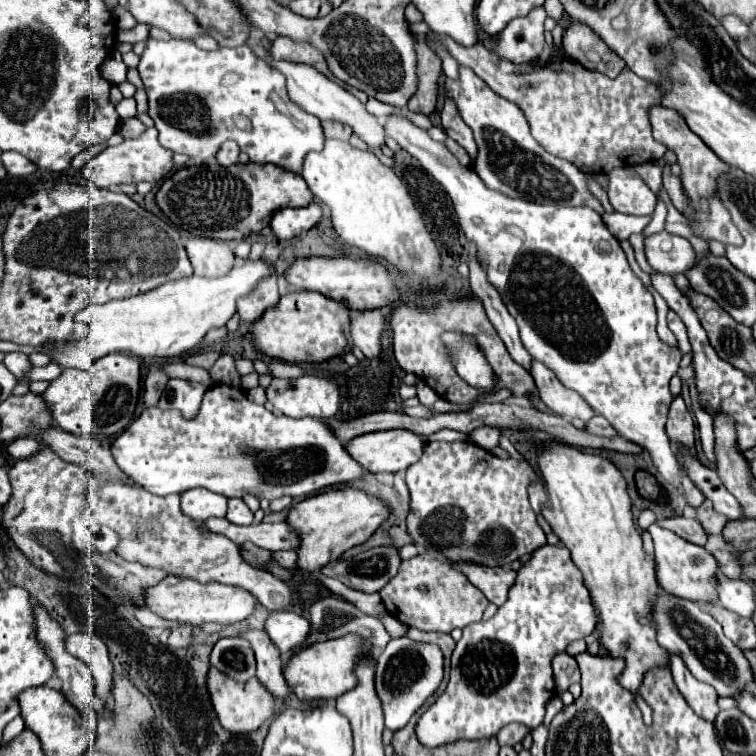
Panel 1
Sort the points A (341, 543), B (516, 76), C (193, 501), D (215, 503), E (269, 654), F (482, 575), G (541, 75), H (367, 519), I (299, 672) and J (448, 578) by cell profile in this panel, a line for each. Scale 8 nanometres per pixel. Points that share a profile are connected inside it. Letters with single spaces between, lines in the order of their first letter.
A H
B G
C D
E
F
I
J

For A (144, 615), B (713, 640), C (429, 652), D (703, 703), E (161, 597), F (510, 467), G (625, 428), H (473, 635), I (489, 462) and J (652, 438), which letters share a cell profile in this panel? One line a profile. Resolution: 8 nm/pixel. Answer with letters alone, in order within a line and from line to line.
A
B
C
D
E
F I
G J
H

